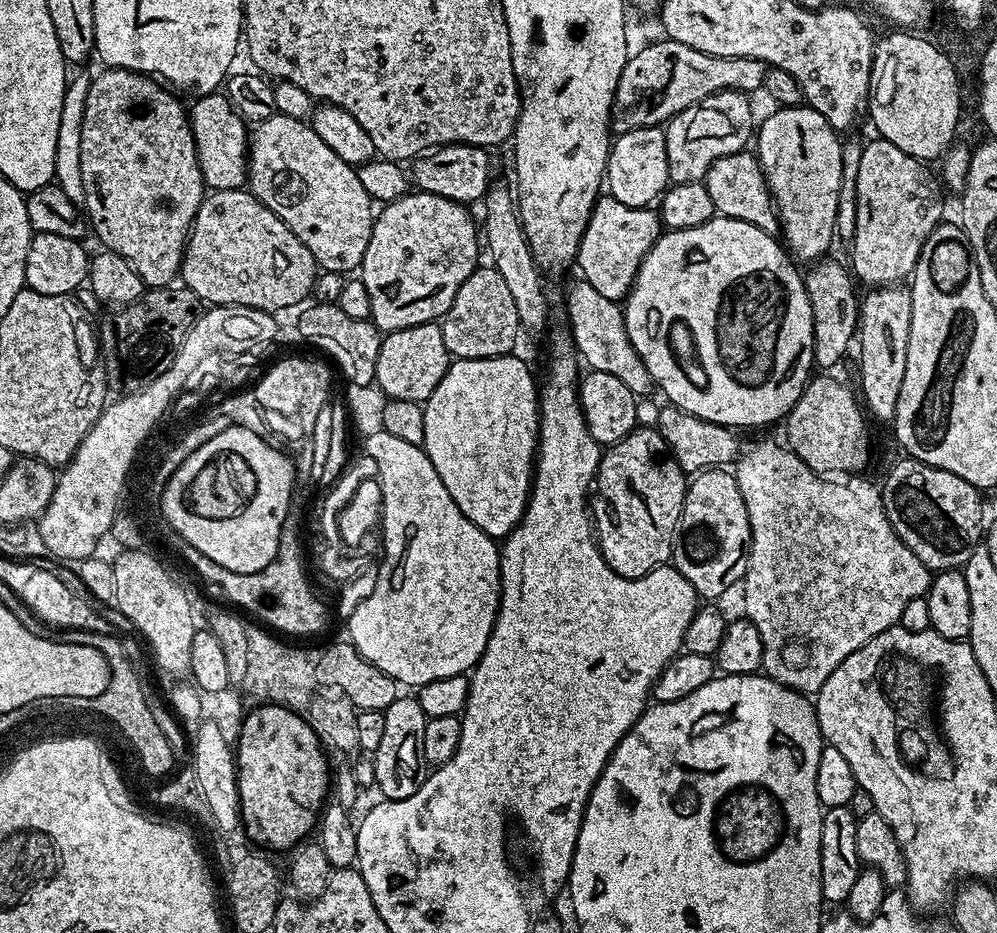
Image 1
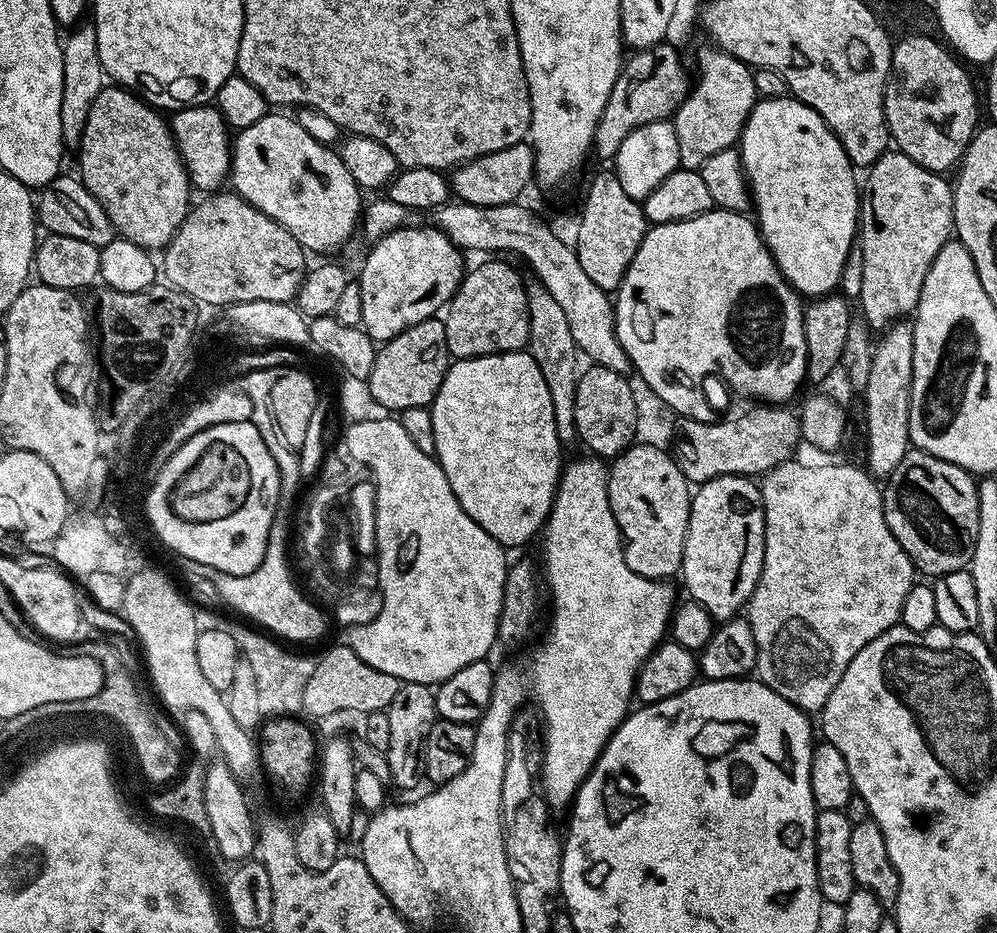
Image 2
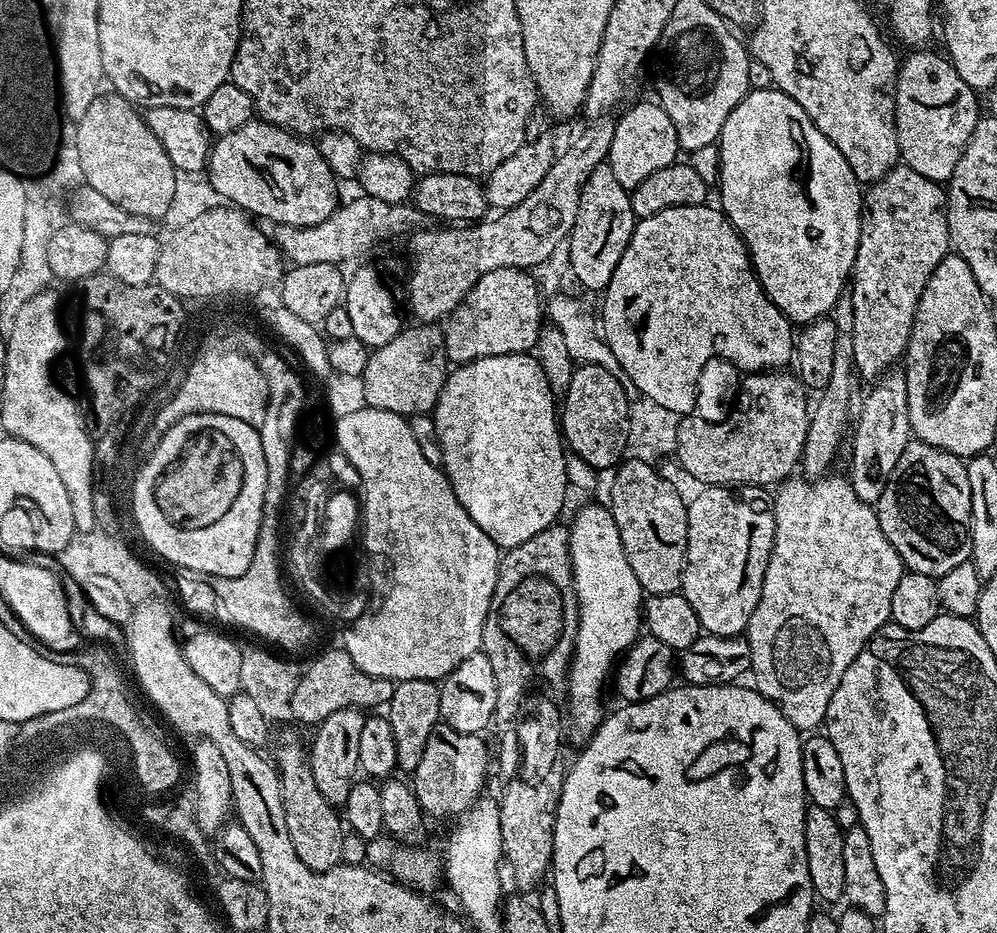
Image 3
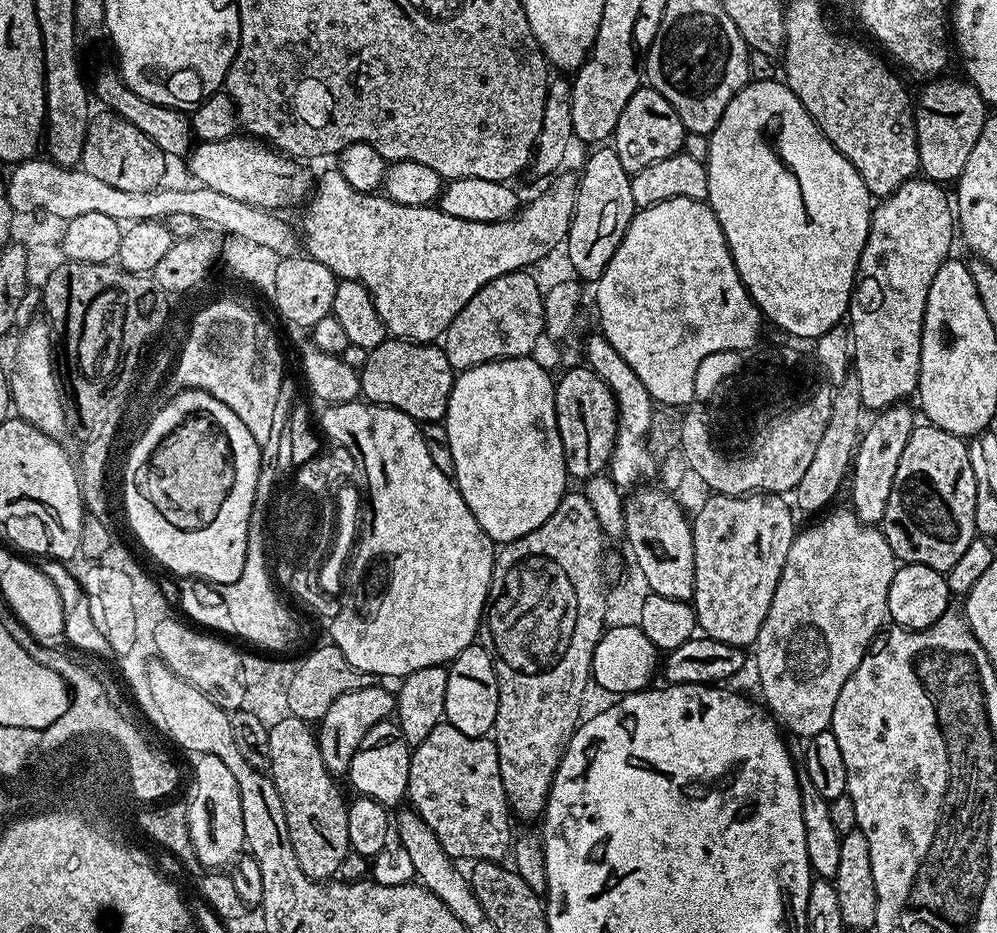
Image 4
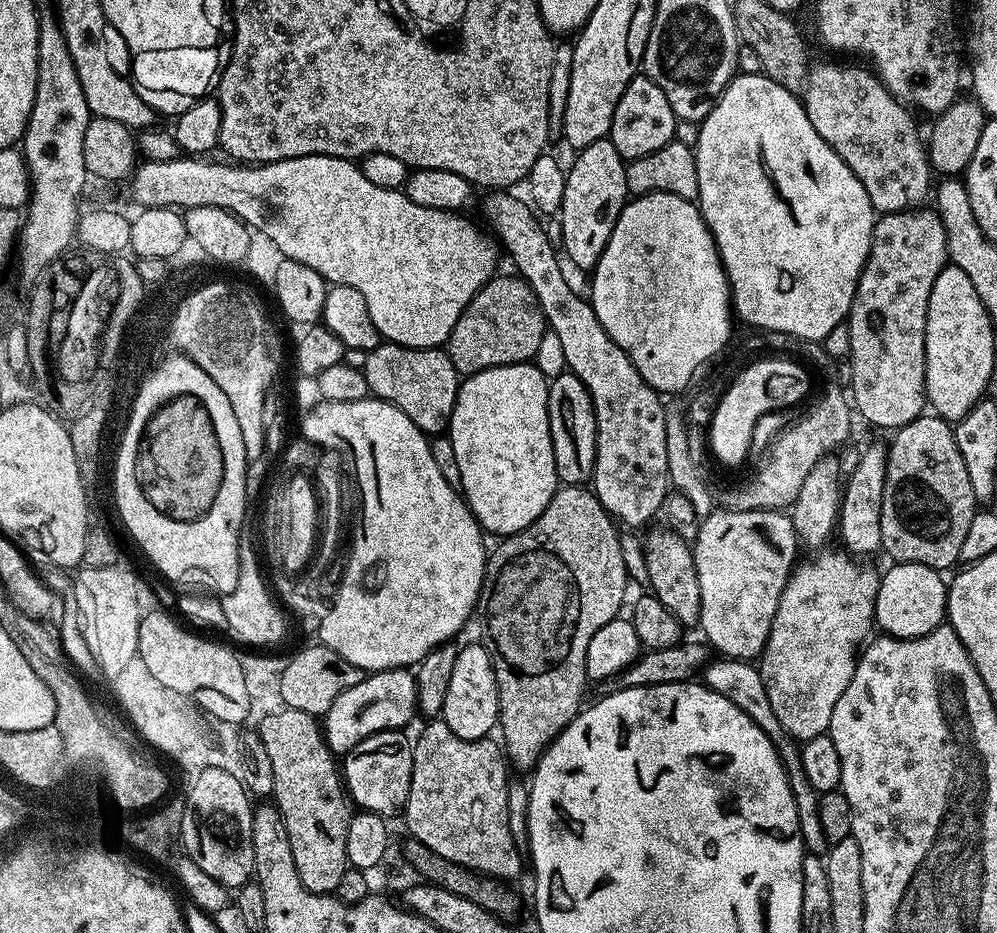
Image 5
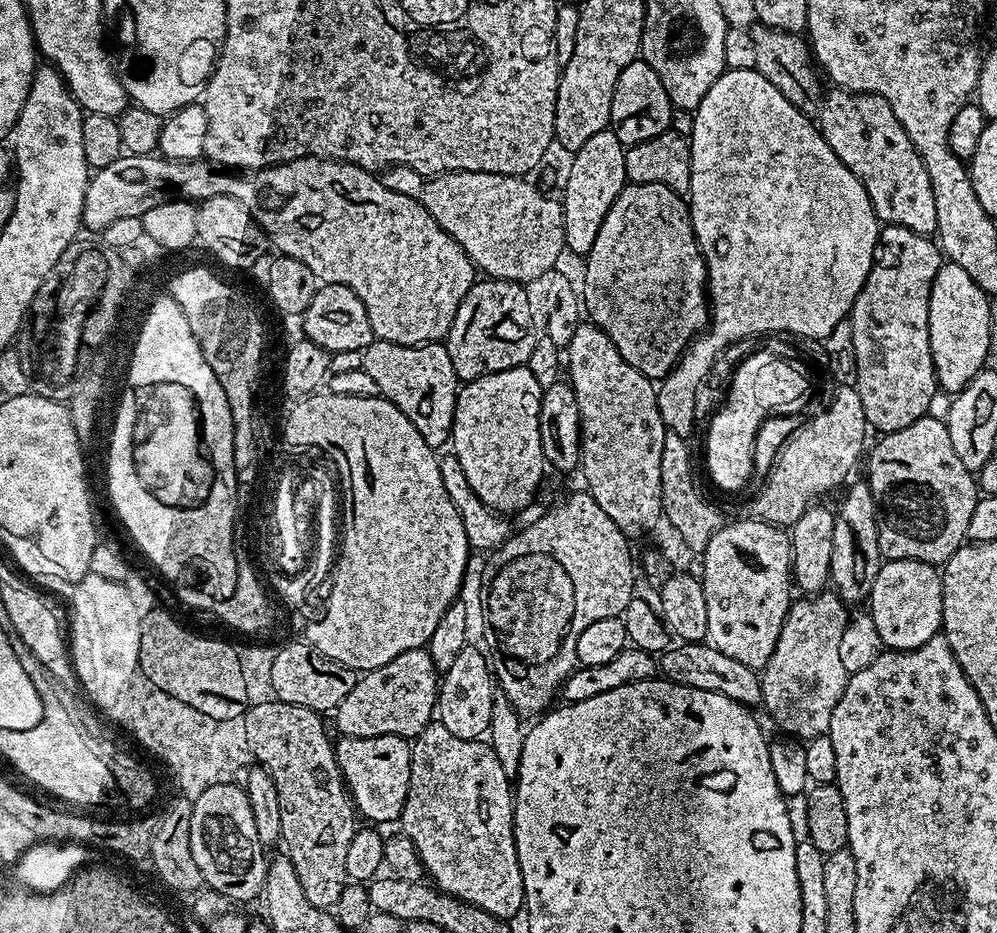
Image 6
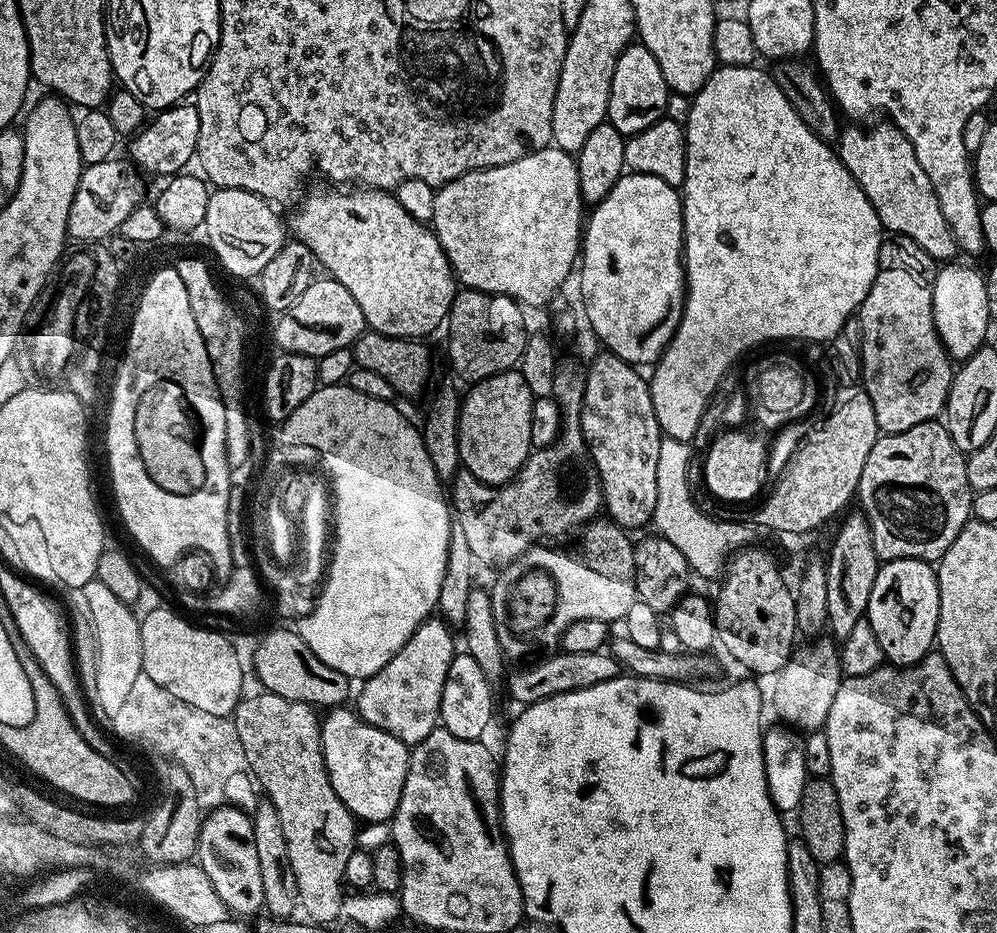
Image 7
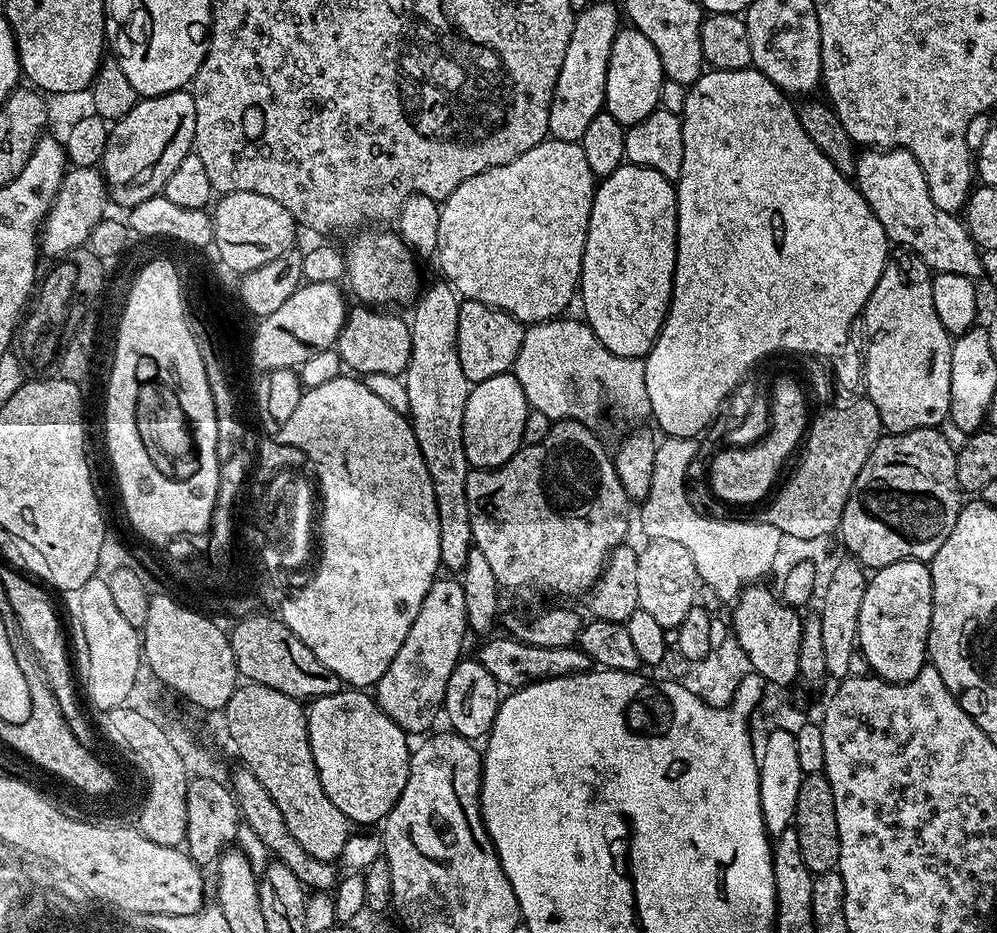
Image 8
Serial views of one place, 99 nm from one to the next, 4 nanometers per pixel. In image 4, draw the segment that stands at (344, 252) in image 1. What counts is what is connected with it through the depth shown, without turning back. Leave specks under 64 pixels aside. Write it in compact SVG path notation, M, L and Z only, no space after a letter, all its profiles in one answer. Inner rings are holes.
M240 134L218 142L197 143L189 153L187 163L191 177L199 185L268 211L301 205L314 188L314 175L301 165L301 161L277 152L255 137Z

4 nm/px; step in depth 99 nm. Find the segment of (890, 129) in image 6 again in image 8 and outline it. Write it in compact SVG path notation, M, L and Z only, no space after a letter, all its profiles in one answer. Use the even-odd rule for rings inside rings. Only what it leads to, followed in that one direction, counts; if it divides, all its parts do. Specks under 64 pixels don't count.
M898 147L861 151L856 158L854 183L893 245L900 244L896 246L922 258L933 273L949 272L973 278L981 275L981 250L953 213L934 206L924 171L914 154Z

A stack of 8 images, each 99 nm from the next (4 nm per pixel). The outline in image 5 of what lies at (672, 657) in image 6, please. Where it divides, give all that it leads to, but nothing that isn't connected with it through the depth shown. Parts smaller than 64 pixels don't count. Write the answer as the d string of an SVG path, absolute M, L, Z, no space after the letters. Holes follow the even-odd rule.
M716 658L705 667L702 680L709 688L722 694L730 702L734 702L734 706L738 706L738 710L745 712L763 730L766 738L770 738L770 742L776 747L776 752L780 756L780 761L784 764L784 773L788 776L790 790L794 794L800 833L804 839L805 849L812 854L827 853L830 843L823 834L822 823L819 822L820 796L814 790L814 786L810 786L810 782L806 778L806 770L802 770L801 745L796 737L785 730L782 722L778 722L778 714L774 714L774 706L770 706L770 694L766 694L766 686L762 682L759 667L746 660Z

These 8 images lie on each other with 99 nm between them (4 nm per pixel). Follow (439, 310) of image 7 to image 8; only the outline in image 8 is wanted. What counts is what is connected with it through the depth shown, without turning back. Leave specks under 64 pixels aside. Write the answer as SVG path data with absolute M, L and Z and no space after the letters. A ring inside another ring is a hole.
M368 230L351 237L348 248L343 249L346 281L352 287L359 303L364 306L411 305L421 291L420 272L416 269L417 257L395 231Z

